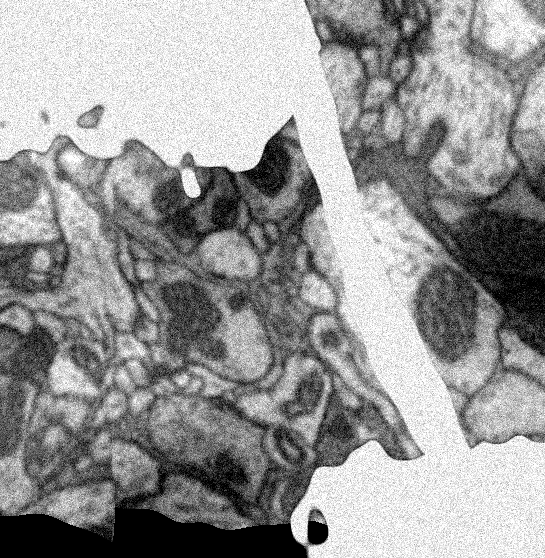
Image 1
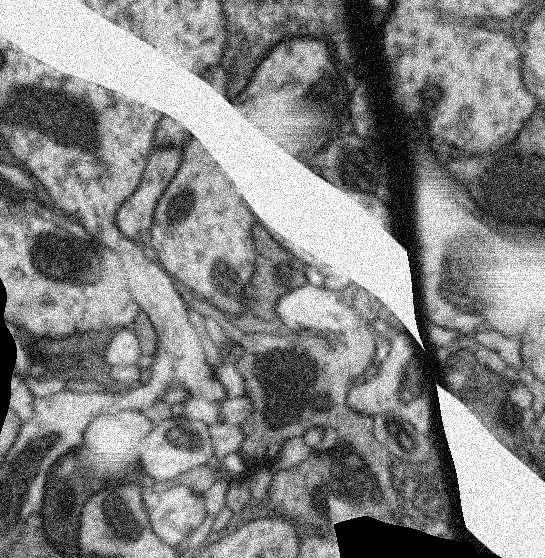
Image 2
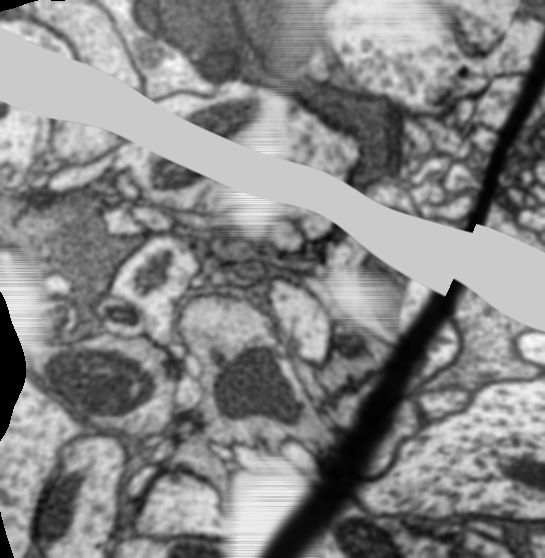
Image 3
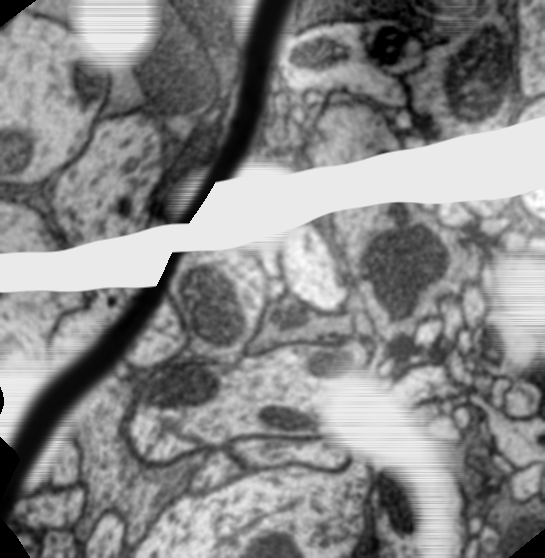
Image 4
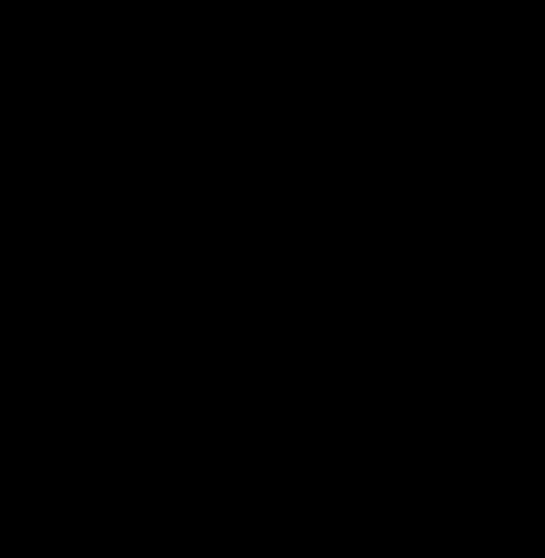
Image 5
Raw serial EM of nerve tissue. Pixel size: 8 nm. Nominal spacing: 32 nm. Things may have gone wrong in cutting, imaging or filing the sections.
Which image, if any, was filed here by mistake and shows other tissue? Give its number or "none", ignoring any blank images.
none

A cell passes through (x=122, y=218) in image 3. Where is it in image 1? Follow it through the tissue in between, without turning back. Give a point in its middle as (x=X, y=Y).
(x=348, y=399)

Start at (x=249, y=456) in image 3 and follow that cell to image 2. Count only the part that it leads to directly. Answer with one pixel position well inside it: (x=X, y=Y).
(x=228, y=439)

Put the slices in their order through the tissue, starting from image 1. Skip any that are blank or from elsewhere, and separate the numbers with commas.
1, 2, 4, 3

